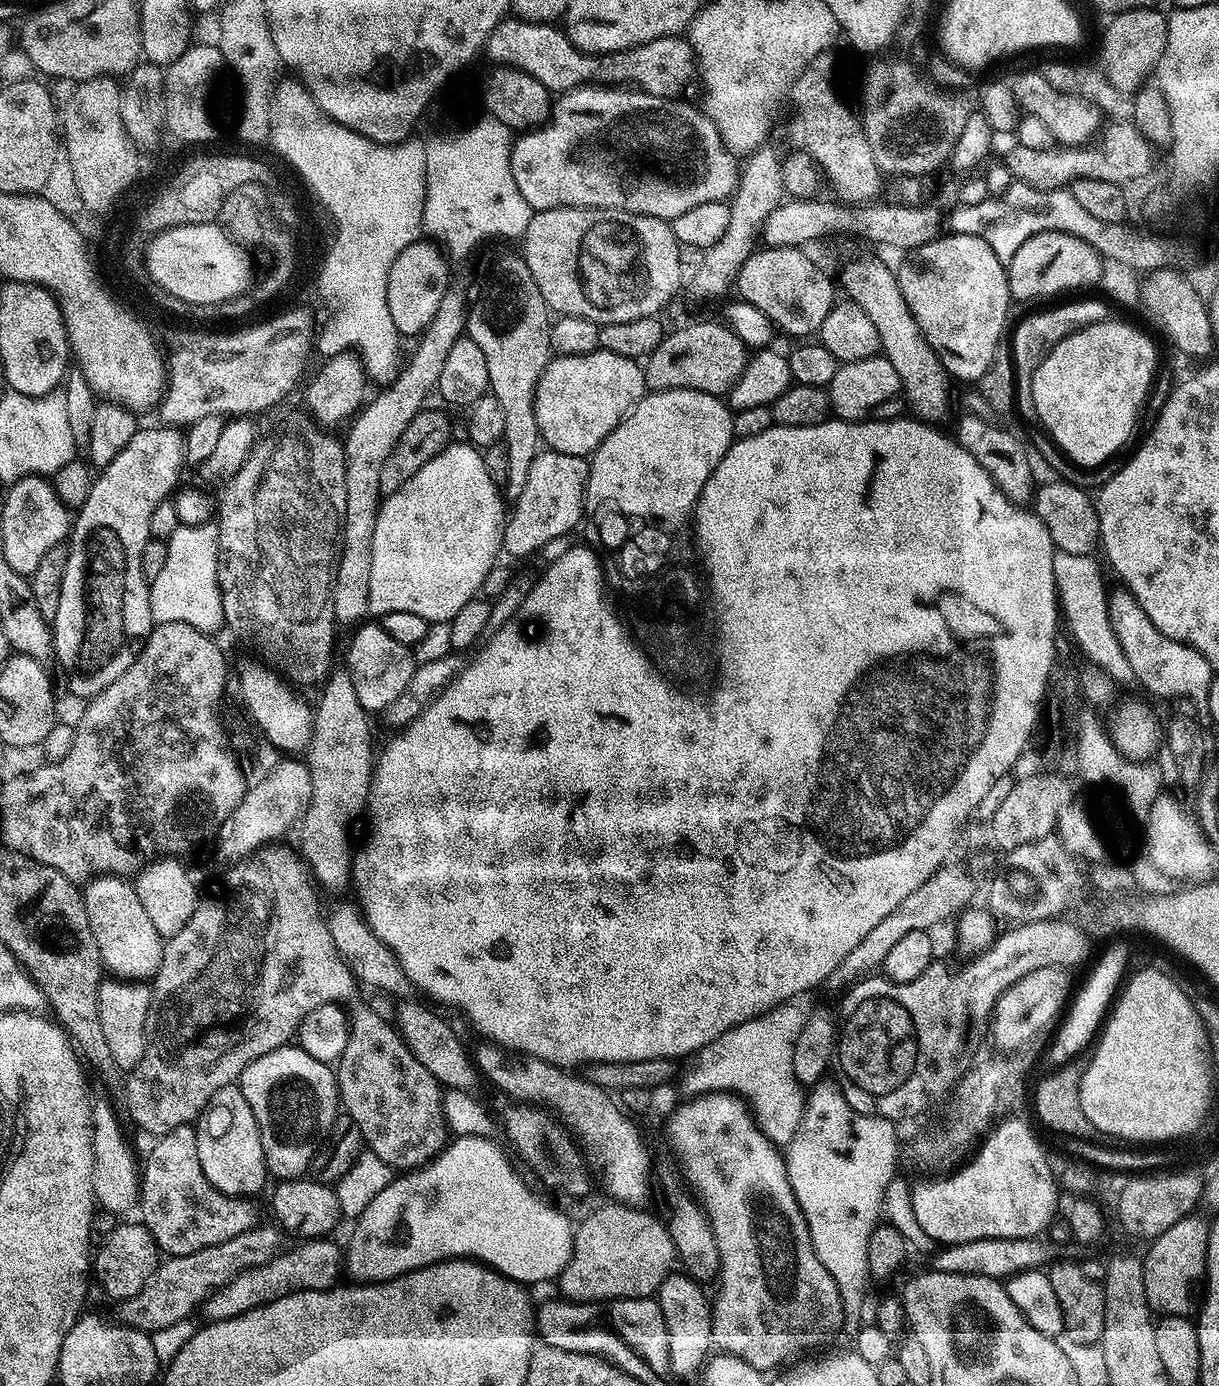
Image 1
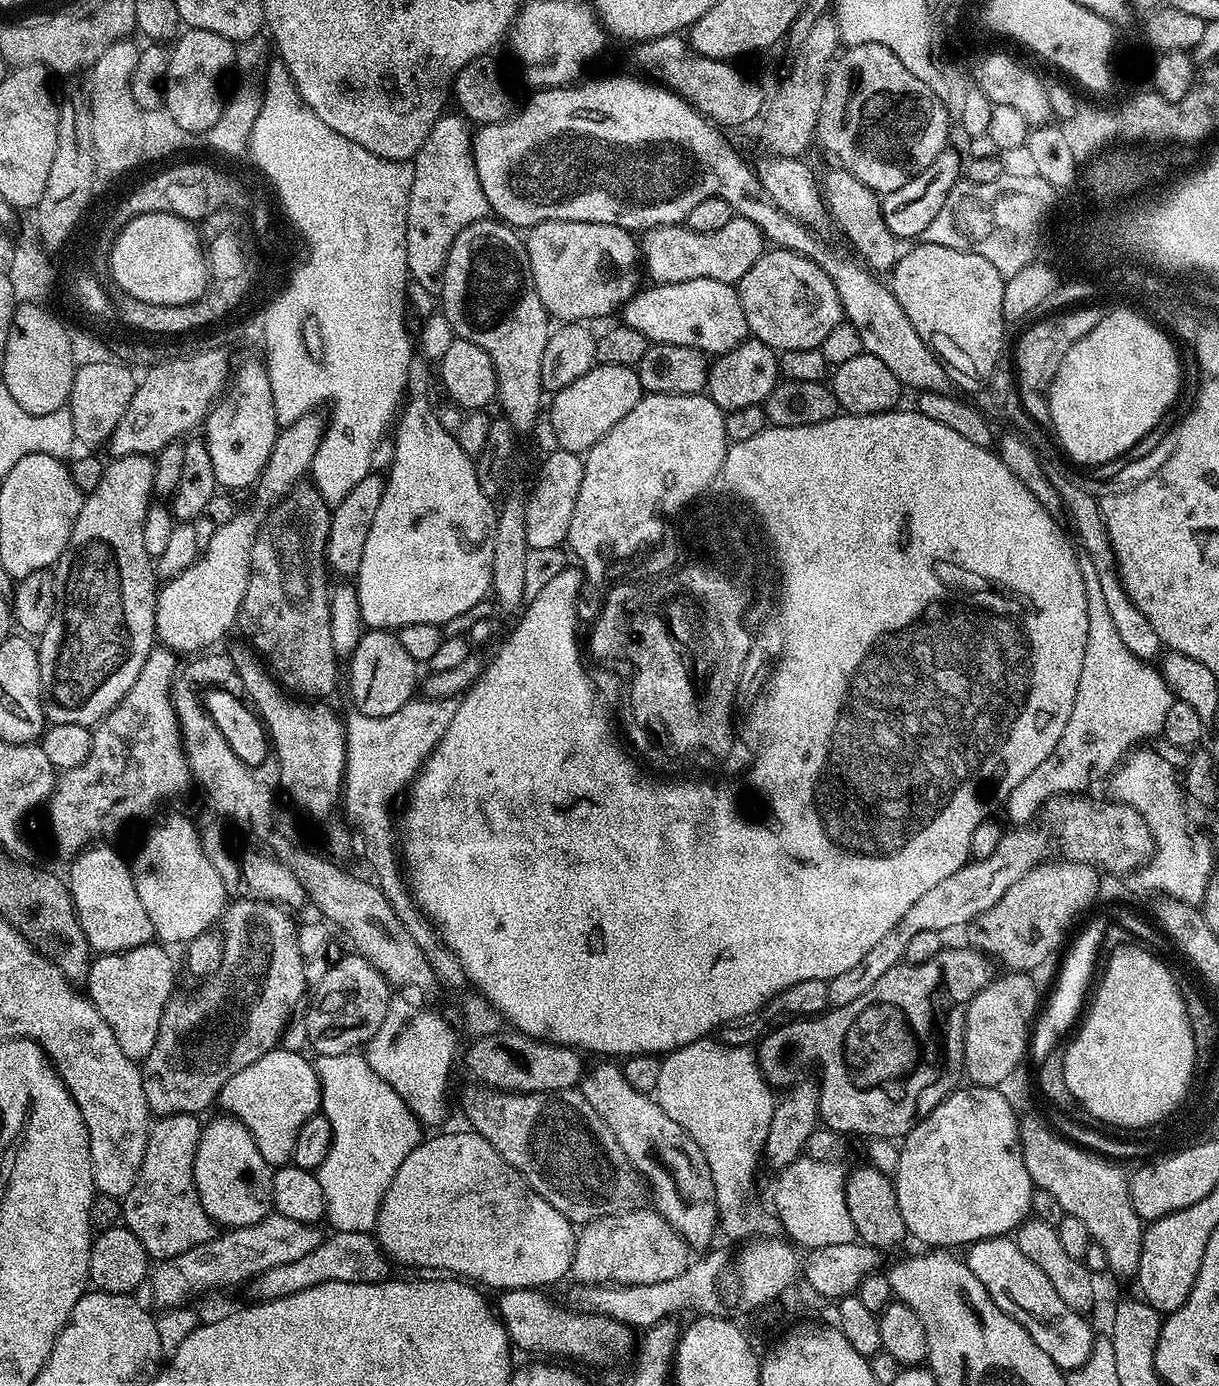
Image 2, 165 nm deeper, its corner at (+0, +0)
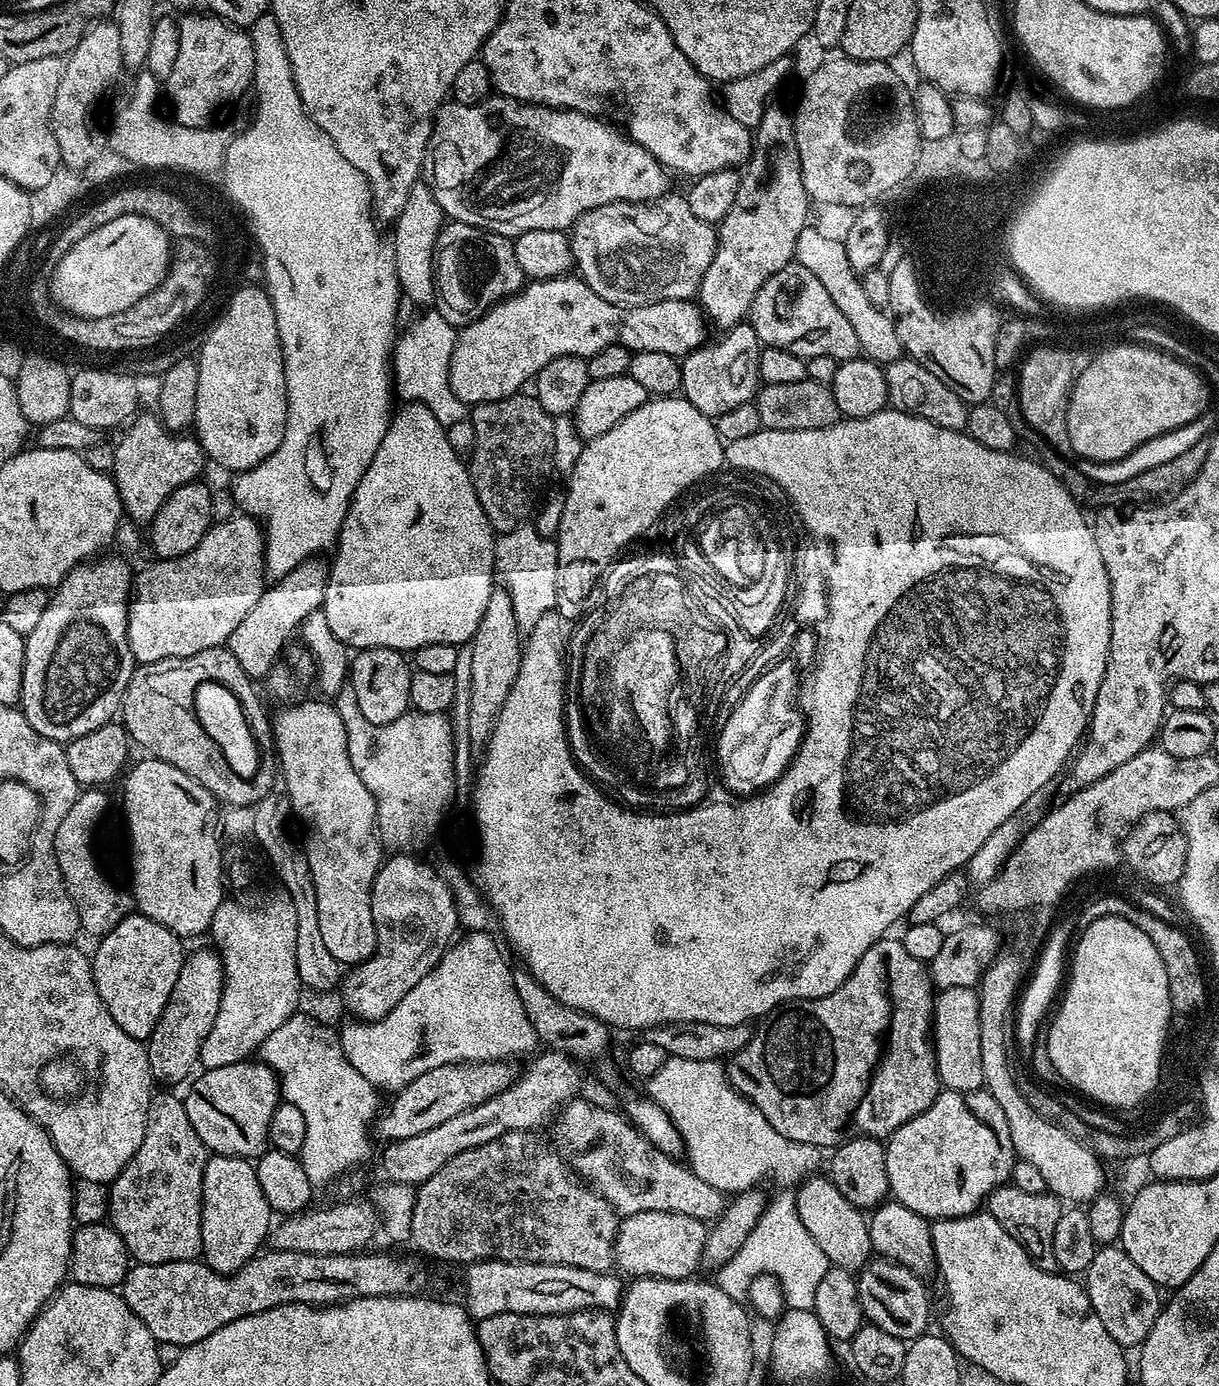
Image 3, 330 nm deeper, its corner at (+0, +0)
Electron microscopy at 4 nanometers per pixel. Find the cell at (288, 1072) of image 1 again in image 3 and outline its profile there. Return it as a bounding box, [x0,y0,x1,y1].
[183,1059,282,1158]

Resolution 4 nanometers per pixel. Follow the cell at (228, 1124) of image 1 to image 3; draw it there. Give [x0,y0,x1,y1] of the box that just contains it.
[202,1155,274,1276]

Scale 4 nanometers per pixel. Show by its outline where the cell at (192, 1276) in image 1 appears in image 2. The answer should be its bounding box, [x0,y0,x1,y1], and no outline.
[150,1214,322,1310]

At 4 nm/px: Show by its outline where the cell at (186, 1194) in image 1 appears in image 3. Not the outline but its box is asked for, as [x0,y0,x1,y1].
[107,1090,205,1264]

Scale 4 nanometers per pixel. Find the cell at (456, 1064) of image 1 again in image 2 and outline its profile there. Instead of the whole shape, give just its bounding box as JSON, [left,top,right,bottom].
[460,1086,646,1226]

